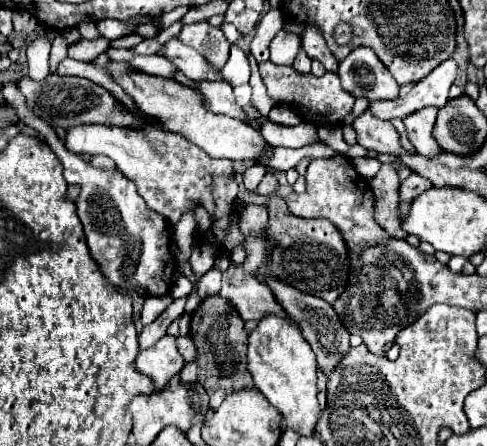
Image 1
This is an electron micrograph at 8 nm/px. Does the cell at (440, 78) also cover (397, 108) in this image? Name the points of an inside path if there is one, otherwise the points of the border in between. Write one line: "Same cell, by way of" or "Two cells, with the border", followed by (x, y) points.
Same cell, by way of (425, 93)

